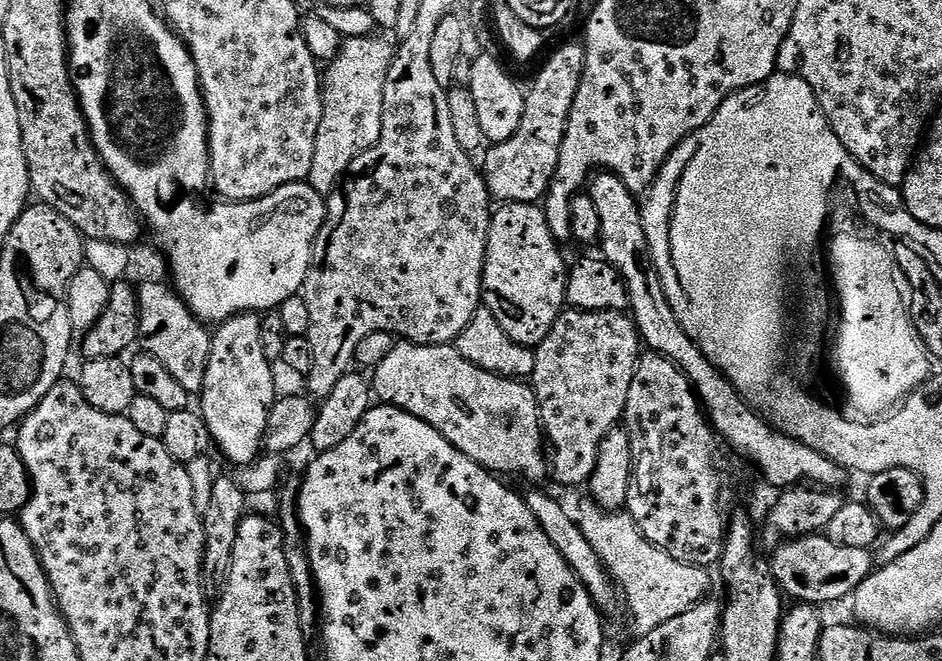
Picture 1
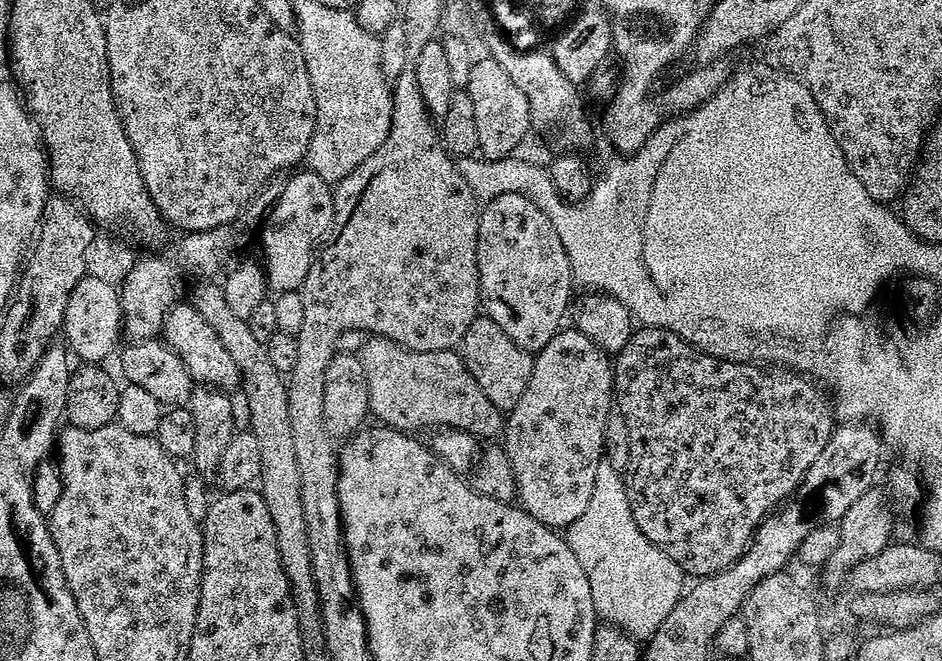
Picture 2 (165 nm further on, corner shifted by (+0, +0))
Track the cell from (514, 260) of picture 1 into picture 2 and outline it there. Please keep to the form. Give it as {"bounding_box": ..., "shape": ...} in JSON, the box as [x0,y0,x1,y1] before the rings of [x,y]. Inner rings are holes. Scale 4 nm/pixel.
{"bounding_box":[478,194,574,352],"shape":[[[506,194],[481,211],[478,274],[483,311],[522,350],[541,352],[565,327],[574,300],[570,258],[550,218],[525,196]]]}

